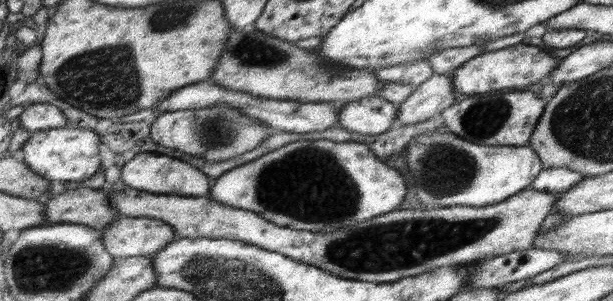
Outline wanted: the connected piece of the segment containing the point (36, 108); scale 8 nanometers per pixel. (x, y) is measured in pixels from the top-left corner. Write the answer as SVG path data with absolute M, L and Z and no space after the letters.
M32 103L18 116L19 126L31 133L35 131L66 126L65 113L51 103Z

